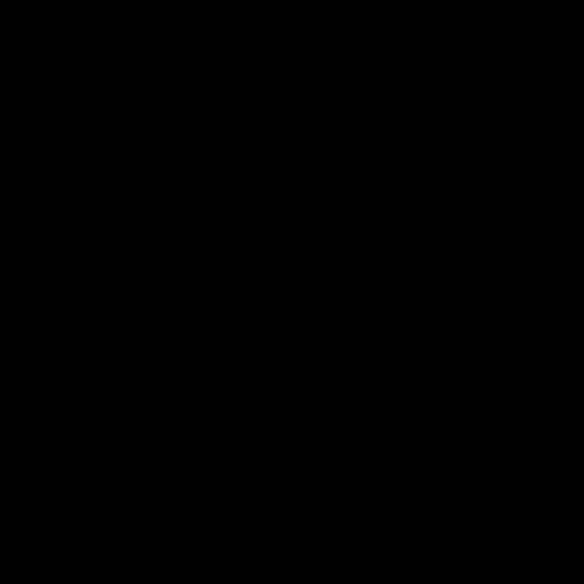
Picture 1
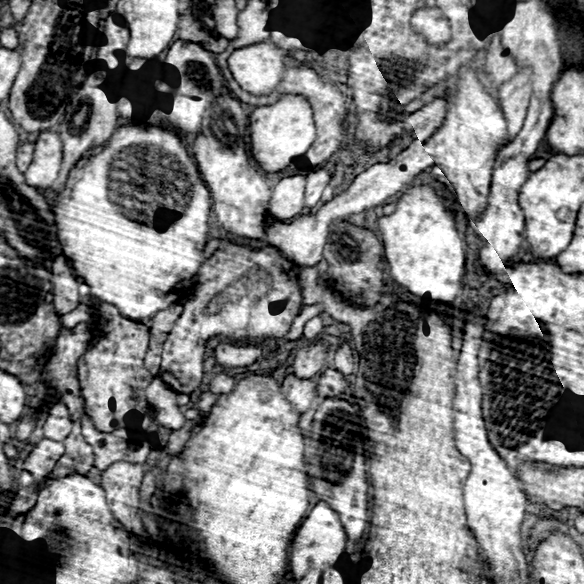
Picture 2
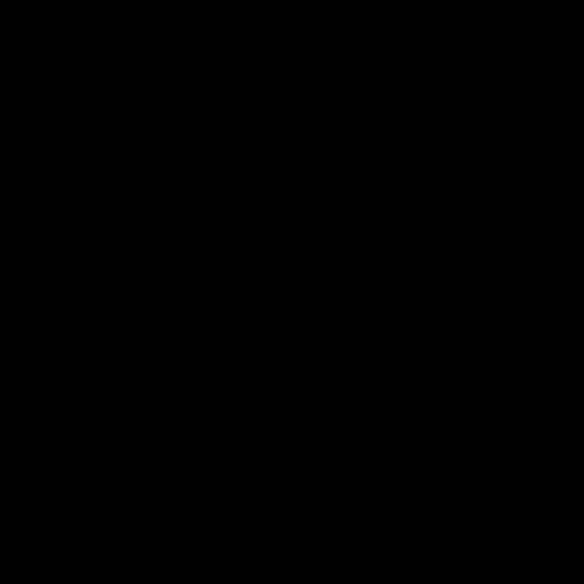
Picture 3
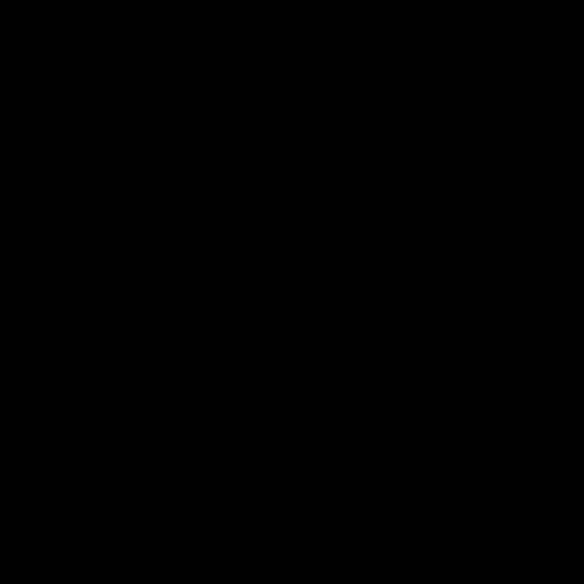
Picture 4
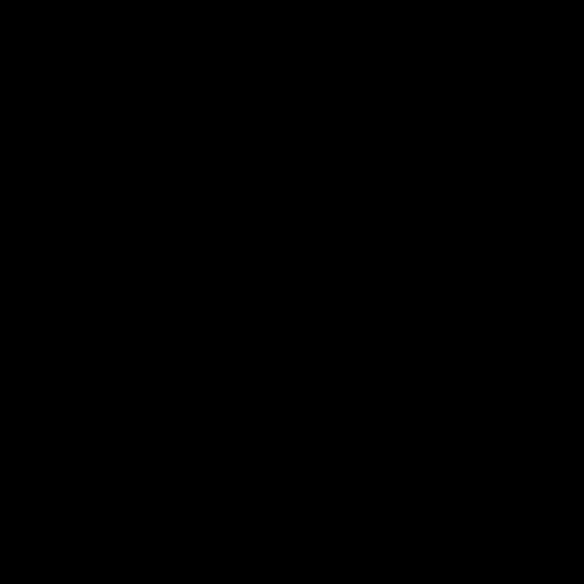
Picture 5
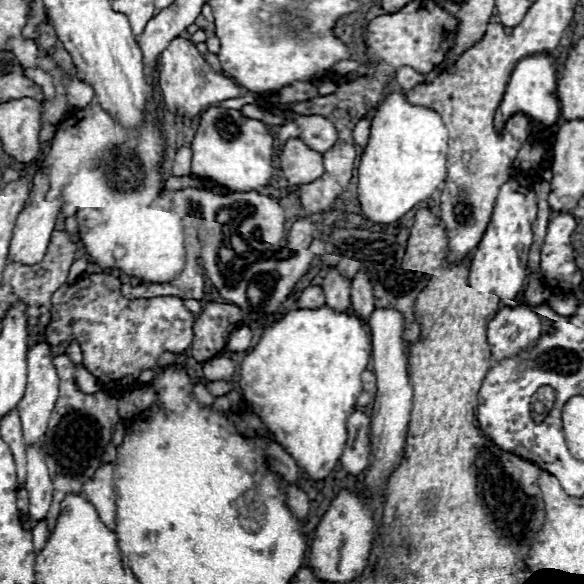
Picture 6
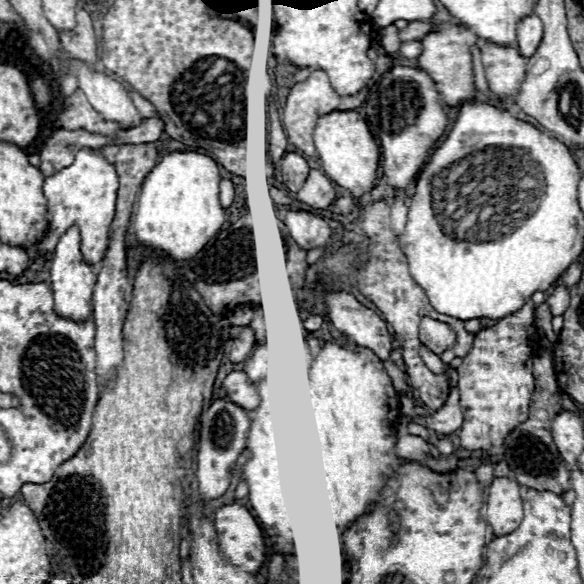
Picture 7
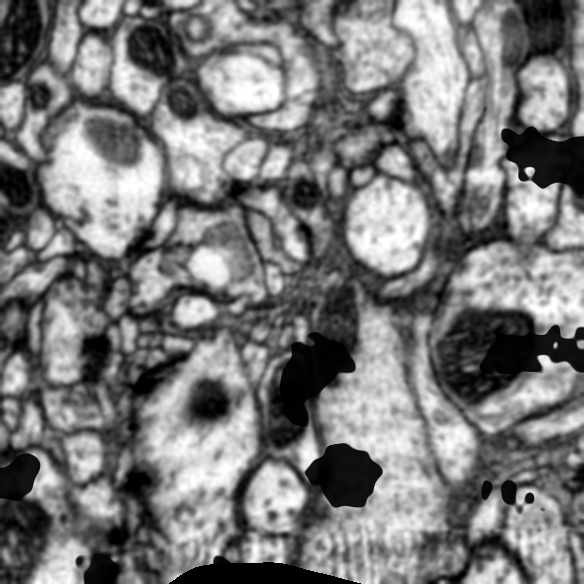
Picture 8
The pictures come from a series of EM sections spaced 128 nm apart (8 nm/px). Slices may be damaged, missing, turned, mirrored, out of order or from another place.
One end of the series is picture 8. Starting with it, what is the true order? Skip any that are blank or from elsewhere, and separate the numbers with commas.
8, 2, 7, 6

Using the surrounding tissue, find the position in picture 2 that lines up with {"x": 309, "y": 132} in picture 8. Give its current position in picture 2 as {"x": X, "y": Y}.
{"x": 339, "y": 171}

